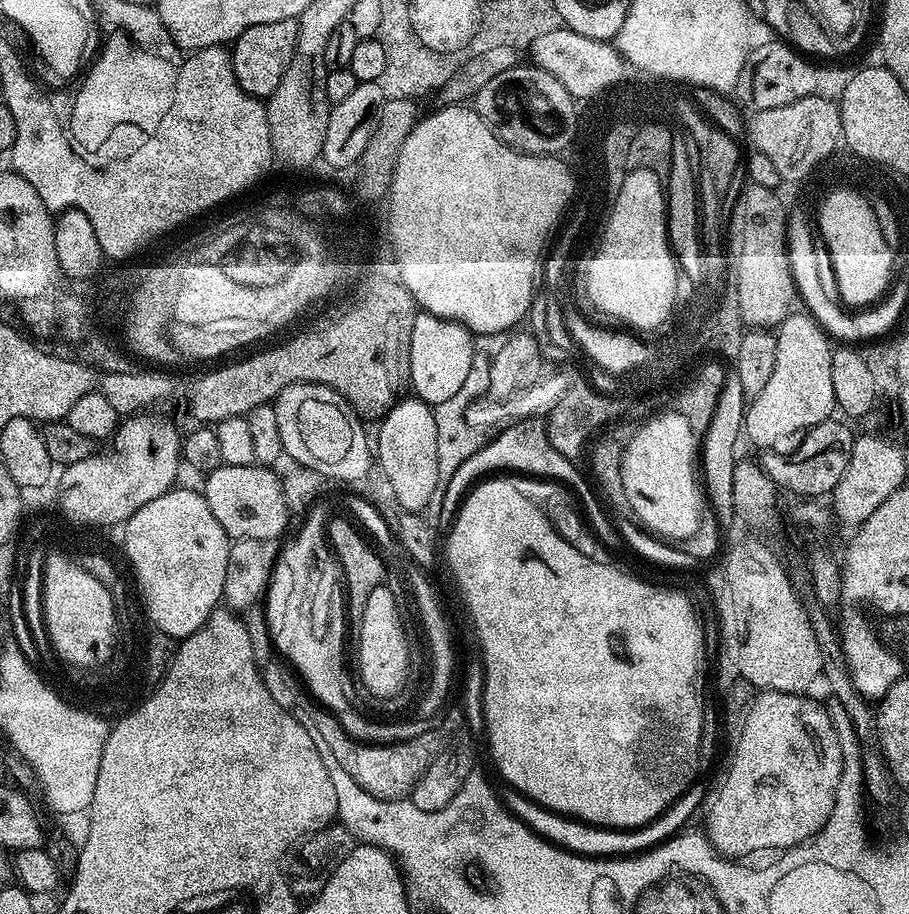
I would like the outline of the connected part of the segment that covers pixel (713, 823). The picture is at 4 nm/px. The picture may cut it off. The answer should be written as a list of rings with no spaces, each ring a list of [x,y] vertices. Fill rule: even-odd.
[[[761,691],[754,701],[751,702],[748,715],[743,719],[742,727],[739,729],[740,737],[736,740],[736,753],[732,756],[732,765],[728,768],[728,773],[724,776],[724,785],[720,788],[720,793],[716,796],[716,801],[712,804],[712,809],[708,812],[708,828],[706,835],[709,843],[719,855],[725,858],[744,858],[747,852],[752,852],[755,848],[785,848],[791,850],[805,842],[815,838],[826,826],[830,814],[834,810],[836,801],[836,791],[838,782],[842,774],[842,750],[838,746],[838,734],[828,717],[828,709],[823,703],[811,700],[811,695],[797,694],[795,692],[770,692]]]

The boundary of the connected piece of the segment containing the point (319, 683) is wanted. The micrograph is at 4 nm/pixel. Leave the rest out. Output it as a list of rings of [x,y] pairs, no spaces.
[[[322,566],[319,570],[318,587],[313,601],[304,615],[304,628],[300,632],[300,640],[296,640],[295,671],[308,683],[308,688],[317,696],[323,707],[331,710],[340,725],[347,730],[354,740],[370,744],[399,744],[405,740],[413,740],[426,731],[425,721],[420,718],[404,720],[401,724],[371,724],[364,716],[359,716],[354,709],[348,708],[348,696],[344,693],[344,684],[340,681],[340,671],[344,668],[344,636],[346,637],[346,588],[342,583],[339,567]]]

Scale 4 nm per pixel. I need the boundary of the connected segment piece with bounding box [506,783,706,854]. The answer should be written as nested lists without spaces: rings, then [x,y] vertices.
[[[701,783],[688,794],[688,798],[684,798],[684,800],[682,800],[664,820],[660,820],[656,826],[652,826],[650,830],[646,830],[646,832],[642,832],[642,834],[630,834],[630,836],[624,836],[624,826],[619,823],[614,824],[614,834],[606,834],[606,832],[596,832],[596,830],[588,830],[588,828],[584,828],[584,826],[576,826],[576,824],[562,822],[562,820],[552,818],[550,814],[546,814],[546,812],[542,812],[542,810],[538,810],[538,808],[534,808],[534,806],[530,806],[530,804],[524,802],[522,798],[518,798],[516,794],[506,794],[506,804],[533,832],[569,850],[575,849],[575,851],[580,854],[636,854],[641,850],[647,850],[669,839],[673,834],[679,833],[681,829],[687,825],[684,823],[687,822],[688,815],[699,806],[700,799],[705,795],[705,792],[705,785]]]

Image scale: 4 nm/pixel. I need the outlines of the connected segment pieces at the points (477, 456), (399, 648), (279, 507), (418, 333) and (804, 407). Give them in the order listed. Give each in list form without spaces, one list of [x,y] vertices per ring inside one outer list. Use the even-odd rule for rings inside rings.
[[[520,418],[509,423],[512,424],[509,428],[502,429],[497,436],[495,433],[488,443],[482,446],[482,450],[470,454],[470,458],[466,458],[466,462],[462,462],[458,470],[454,470],[454,478],[450,478],[448,485],[442,489],[444,508],[449,514],[459,512],[460,505],[464,503],[460,492],[464,492],[464,488],[468,488],[468,484],[472,484],[472,480],[480,476],[480,472],[488,472],[488,468],[528,468],[528,472],[552,472],[552,481],[567,486],[573,493],[579,494],[587,490],[588,484],[580,477],[579,470],[572,465],[573,461],[563,457],[557,445],[552,445],[554,440],[548,433],[545,421],[538,419],[540,418]]]
[[[387,583],[380,584],[370,593],[363,611],[358,635],[360,641],[360,680],[372,696],[388,700],[404,688],[408,680],[408,636],[404,633],[404,620],[400,617],[400,604]]]
[[[257,463],[250,466],[230,466],[221,464],[207,473],[208,480],[202,487],[202,495],[210,506],[210,514],[218,518],[222,530],[232,540],[240,540],[243,536],[255,540],[275,541],[275,536],[284,532],[288,524],[290,509],[284,497],[283,486],[279,477],[271,467]]]
[[[423,310],[417,311],[414,334],[410,334],[411,391],[429,406],[438,405],[446,398],[454,398],[462,382],[466,382],[466,374],[470,374],[473,339],[473,333],[455,320],[444,320]]]
[[[800,310],[787,316],[775,329],[774,335],[774,374],[770,374],[766,390],[747,405],[743,435],[749,436],[764,452],[786,456],[803,442],[805,430],[833,415],[836,399],[834,385],[830,383],[830,358],[834,344],[819,321]]]

